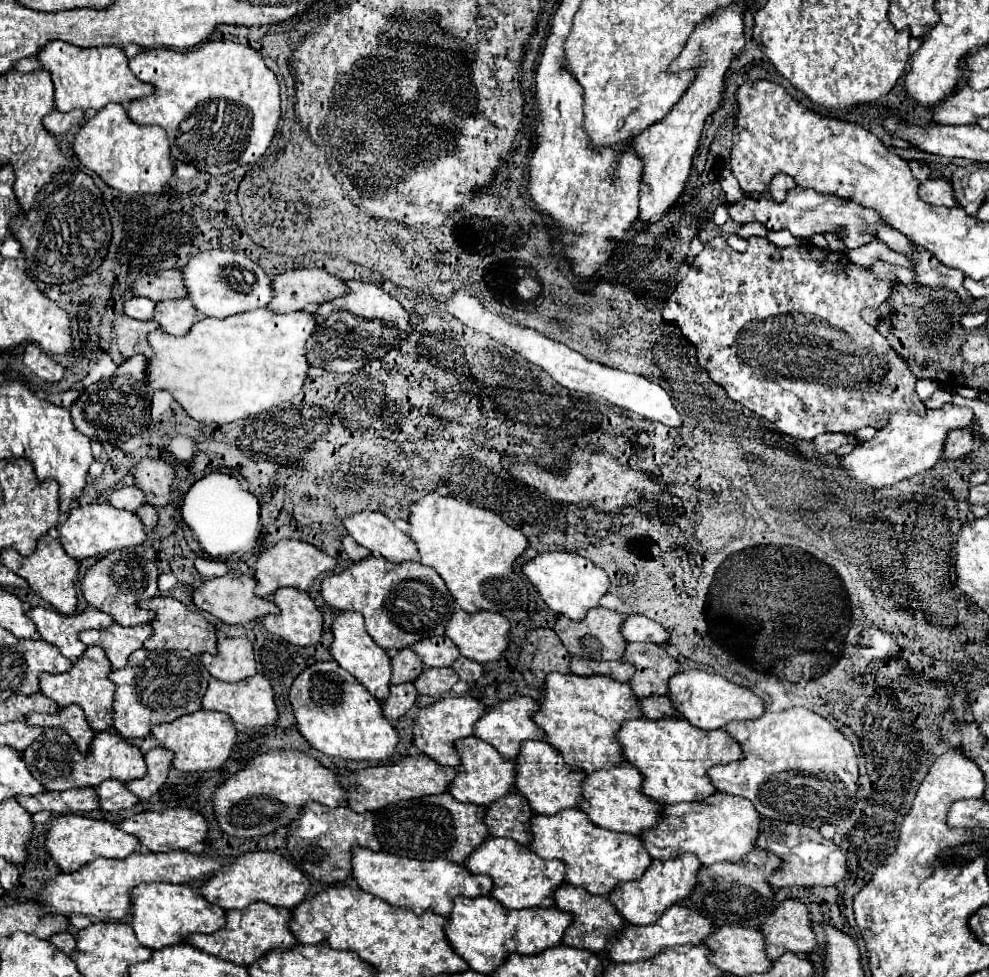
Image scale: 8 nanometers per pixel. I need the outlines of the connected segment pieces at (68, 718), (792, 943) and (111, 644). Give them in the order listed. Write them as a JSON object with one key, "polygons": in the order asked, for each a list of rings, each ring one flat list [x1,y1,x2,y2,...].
{"polygons":[[[69,705,59,709,59,715,41,715,41,713,31,713,25,719,31,727,61,727,79,747,81,755,89,755,91,741,95,737,95,731,89,727,85,713,77,705]],[[797,899,783,901,761,927,767,943,767,957,777,961,785,953,813,953,819,943,813,931,805,903]],[[113,625,109,629,97,629,97,631,83,631,79,639,91,647,99,645,105,649,113,669,123,669,129,655,143,647,145,639,153,635,151,625,135,625,135,627,123,627]]]}

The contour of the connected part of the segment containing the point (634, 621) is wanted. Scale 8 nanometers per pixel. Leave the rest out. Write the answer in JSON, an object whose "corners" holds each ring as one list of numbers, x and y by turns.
{"corners":[[641,615,627,617,627,621,623,623,623,635,627,637,627,641,651,641,661,645,669,639,669,631,661,623]]}

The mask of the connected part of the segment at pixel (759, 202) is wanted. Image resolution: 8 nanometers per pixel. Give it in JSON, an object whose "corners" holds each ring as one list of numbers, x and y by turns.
{"corners":[[801,187,793,189,793,193,789,193,787,199,781,203,771,199,769,193,763,193,757,199,746,197,728,204,727,210,735,222,741,224,759,222,767,225,767,229,771,229,771,231,789,229,793,237,813,237,815,233,825,235,825,233,837,233,839,229,845,229,845,233,841,235,841,241,845,243,847,249,855,249,855,247,871,243,875,239,875,235,869,231,869,227,883,223,883,217,875,209,857,205,851,199,843,199,843,197,835,197,835,195,821,195,811,189,801,189]]}

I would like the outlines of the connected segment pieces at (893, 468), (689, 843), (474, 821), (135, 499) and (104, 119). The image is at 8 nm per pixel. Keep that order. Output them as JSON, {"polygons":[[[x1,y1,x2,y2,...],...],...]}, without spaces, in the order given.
{"polygons":[[[945,403,941,409,927,409,923,417,913,413,895,413,891,421,869,441,863,441,849,455,843,457,841,465,851,475,851,485,857,489,881,489,889,487,905,477,917,475,931,469,945,453,945,439,949,431,973,425,973,411,969,407,957,407]],[[717,793,715,797,707,797,707,801,693,801,687,805,665,805,663,811,663,821,641,837,653,859,675,859,693,853,703,865,721,861,737,863,755,849,761,831,761,815,755,811,753,803,729,793]],[[451,793,431,795,413,801,401,801,375,813,377,837,387,853,413,857,413,859,449,859,455,863,467,861,467,857,491,835,485,823,487,807,461,803]],[[121,487,111,493,109,503,117,509,127,509,127,511,137,511,141,505,147,505,147,499,137,487]],[[109,103,91,117,79,129,73,151,79,161,95,171,109,187,131,196,159,194,175,175,175,159,171,155,167,131,159,125,133,123,121,103]]]}

